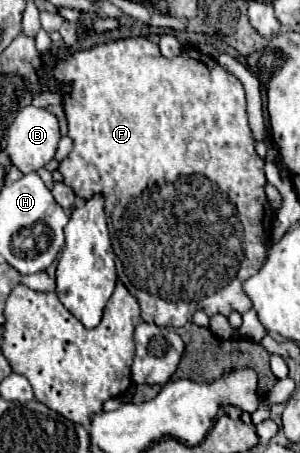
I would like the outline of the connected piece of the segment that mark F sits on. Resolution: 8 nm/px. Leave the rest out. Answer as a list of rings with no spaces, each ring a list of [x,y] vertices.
[[[128,37],[128,39],[116,39],[102,45],[96,45],[92,49],[86,49],[82,53],[68,55],[60,59],[52,67],[52,75],[64,85],[58,89],[64,99],[64,113],[68,119],[68,137],[74,141],[74,149],[70,155],[60,163],[58,171],[64,177],[64,183],[74,189],[74,193],[82,199],[90,199],[90,195],[102,193],[106,199],[106,215],[112,219],[112,249],[120,261],[116,265],[118,279],[126,285],[126,289],[136,297],[142,309],[142,319],[146,323],[156,323],[158,327],[184,327],[188,321],[192,321],[192,315],[202,309],[208,317],[220,313],[230,315],[232,311],[244,313],[252,307],[250,297],[244,293],[242,285],[248,277],[256,275],[266,259],[266,241],[270,238],[273,209],[266,199],[264,185],[264,161],[258,157],[254,149],[252,131],[248,127],[248,115],[246,115],[246,99],[244,99],[244,87],[242,83],[230,75],[228,71],[220,67],[216,61],[206,65],[204,53],[194,49],[194,53],[180,53],[174,59],[166,59],[160,55],[158,45],[150,43],[146,37]]]

